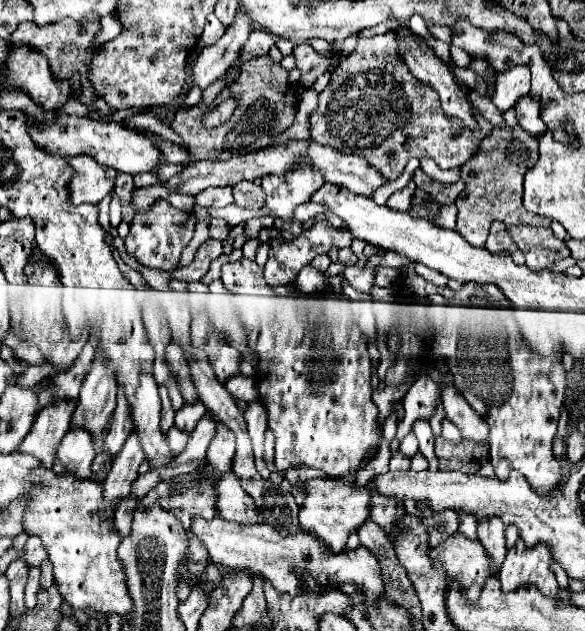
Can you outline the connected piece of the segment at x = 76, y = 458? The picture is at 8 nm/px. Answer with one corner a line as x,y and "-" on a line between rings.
72,428
60,448
58,448
58,460
62,462
64,468
68,468
70,472
74,472
78,478
90,478
90,464
92,458
96,456
94,446
92,446
92,436
82,430
82,428

